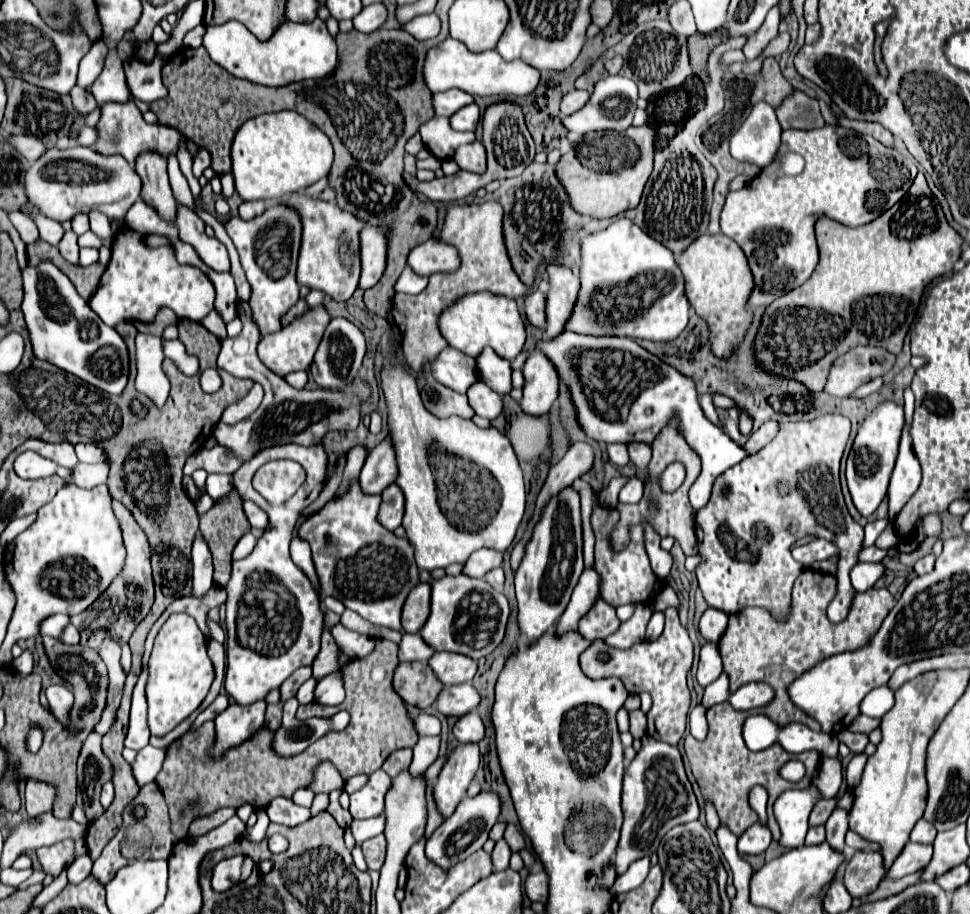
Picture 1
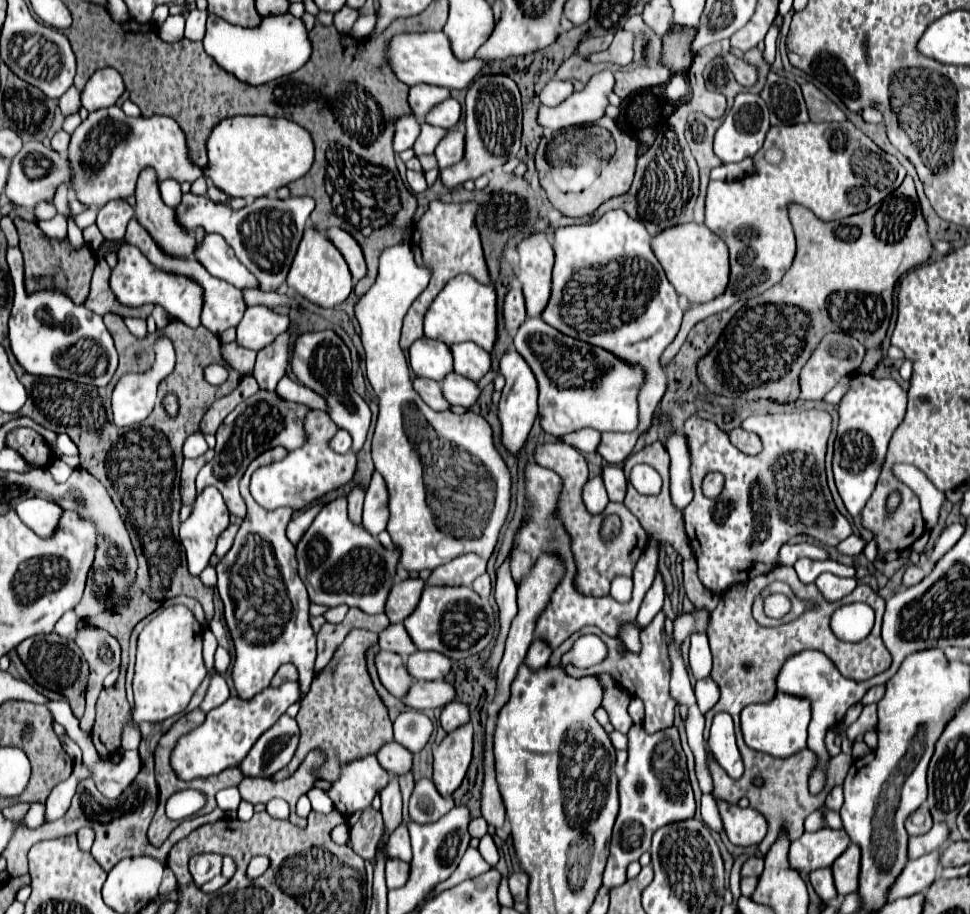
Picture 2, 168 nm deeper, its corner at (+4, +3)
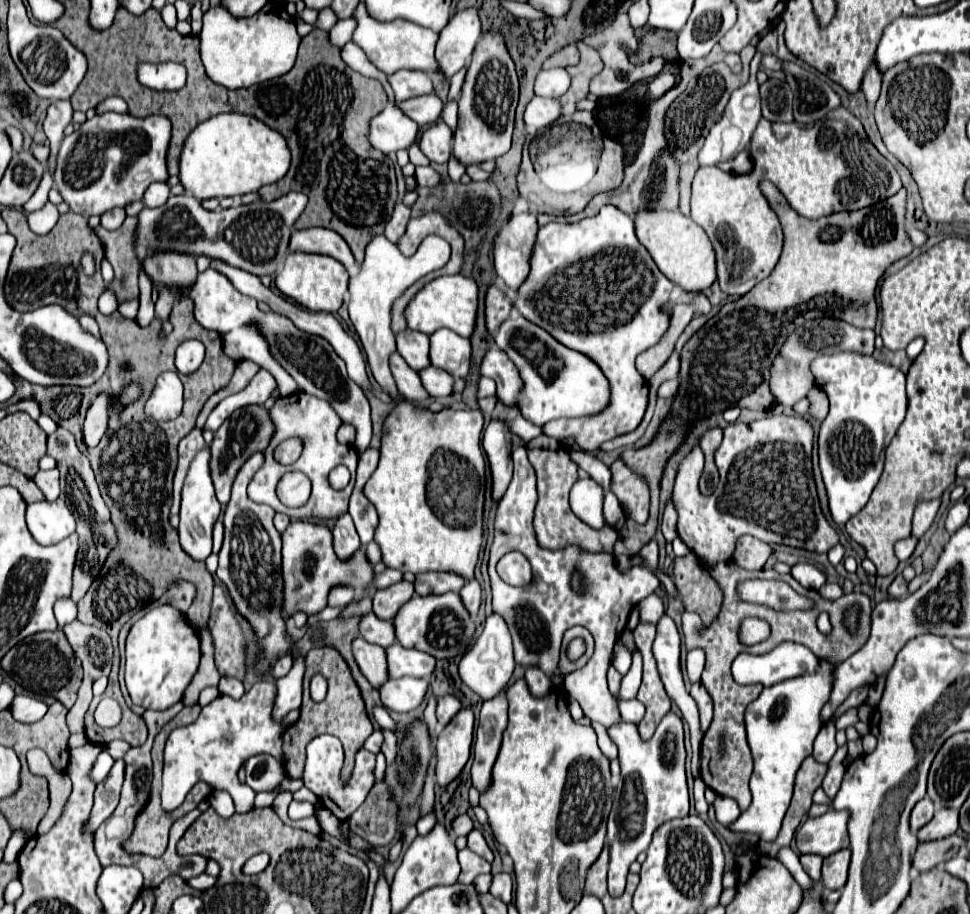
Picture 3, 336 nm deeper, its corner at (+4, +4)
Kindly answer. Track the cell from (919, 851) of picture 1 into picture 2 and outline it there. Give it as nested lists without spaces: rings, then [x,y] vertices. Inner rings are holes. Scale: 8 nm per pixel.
[[[941,821],[941,823],[935,823],[925,835],[911,837],[909,839],[909,859],[917,859],[923,853],[937,851],[943,843],[947,843],[949,835],[951,835],[951,825]]]

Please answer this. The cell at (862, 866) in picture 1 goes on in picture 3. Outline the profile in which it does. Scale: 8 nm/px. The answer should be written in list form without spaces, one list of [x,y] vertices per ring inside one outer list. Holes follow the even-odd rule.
[[[839,850],[825,858],[823,862],[823,884],[827,890],[841,890],[847,882],[847,870],[849,870],[851,850]]]

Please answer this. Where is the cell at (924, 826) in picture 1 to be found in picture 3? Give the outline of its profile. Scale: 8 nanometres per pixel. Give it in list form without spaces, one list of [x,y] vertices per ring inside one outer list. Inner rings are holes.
[[[923,798],[919,804],[915,804],[911,812],[911,832],[917,834],[919,828],[923,828],[927,822],[931,822],[933,816],[933,802],[929,798]]]

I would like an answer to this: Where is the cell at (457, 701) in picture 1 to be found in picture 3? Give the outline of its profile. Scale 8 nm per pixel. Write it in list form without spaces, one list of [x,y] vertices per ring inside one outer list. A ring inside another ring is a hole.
[[[399,678],[399,680],[387,680],[379,692],[381,700],[389,710],[395,712],[411,712],[415,710],[427,694],[429,682],[419,678]]]

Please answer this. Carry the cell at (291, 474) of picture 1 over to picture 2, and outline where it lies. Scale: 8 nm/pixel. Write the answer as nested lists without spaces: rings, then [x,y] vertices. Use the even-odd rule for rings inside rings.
[[[311,409],[303,421],[305,443],[293,451],[289,451],[281,461],[261,467],[251,477],[251,495],[263,509],[277,509],[277,507],[291,507],[293,511],[301,511],[309,507],[313,501],[321,499],[323,495],[347,485],[357,467],[355,453],[339,455],[329,447],[329,441],[337,433],[337,425],[325,411]]]

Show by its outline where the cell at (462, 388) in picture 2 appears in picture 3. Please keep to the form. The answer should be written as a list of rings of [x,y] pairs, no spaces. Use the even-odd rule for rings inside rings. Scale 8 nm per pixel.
[[[429,366],[425,370],[419,372],[421,380],[423,380],[423,386],[427,388],[427,392],[433,396],[433,398],[447,398],[453,394],[453,376],[449,372],[443,372],[441,368],[435,368],[435,366]]]

